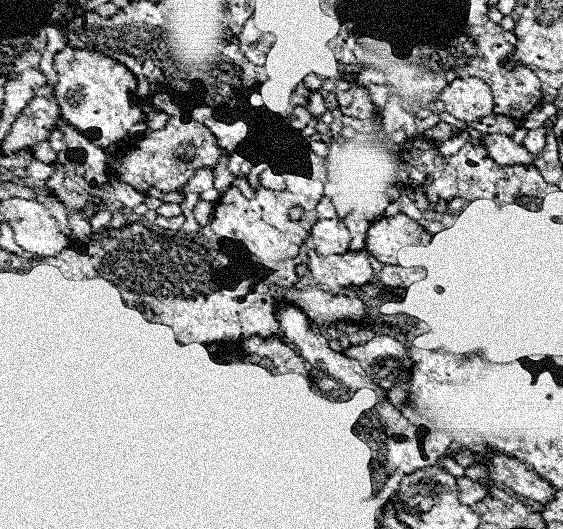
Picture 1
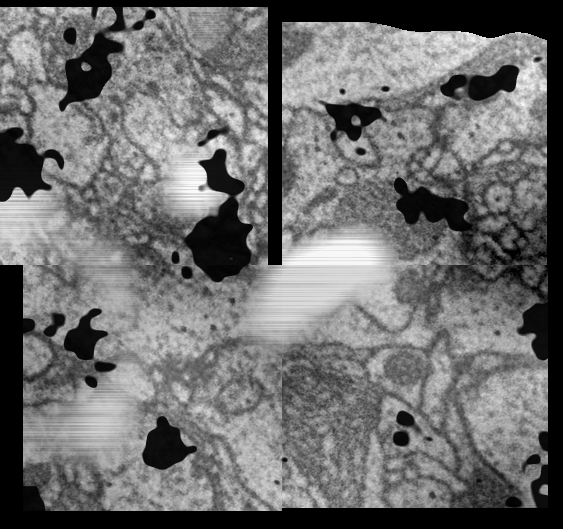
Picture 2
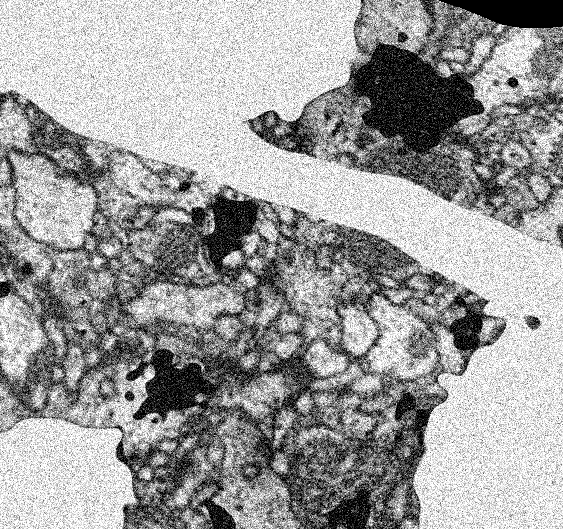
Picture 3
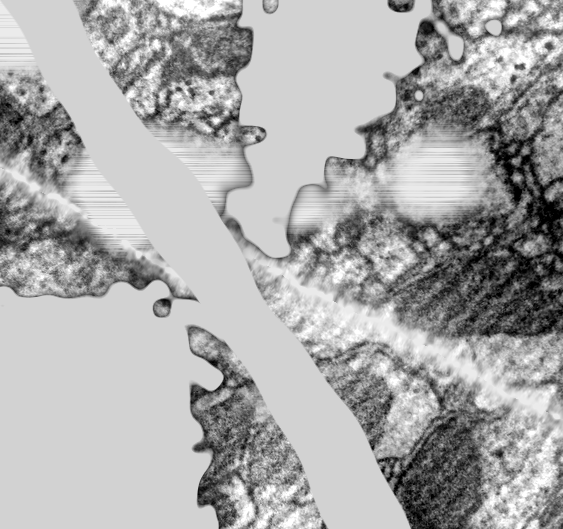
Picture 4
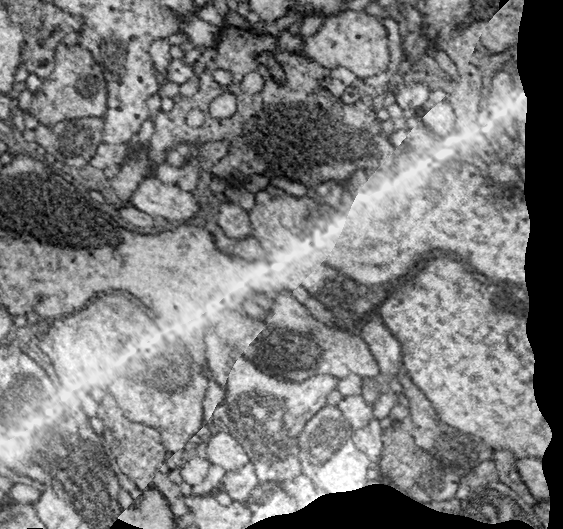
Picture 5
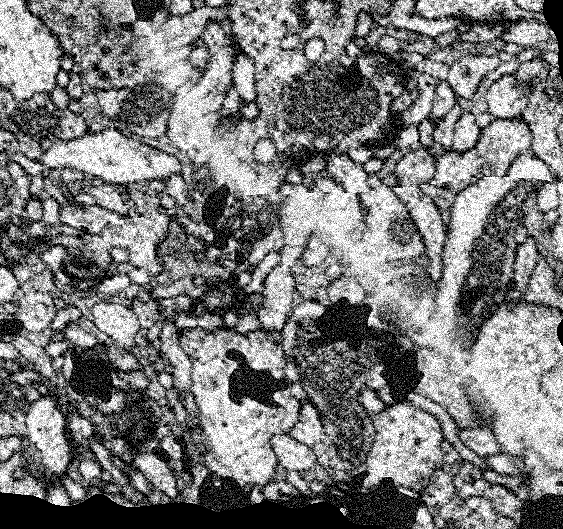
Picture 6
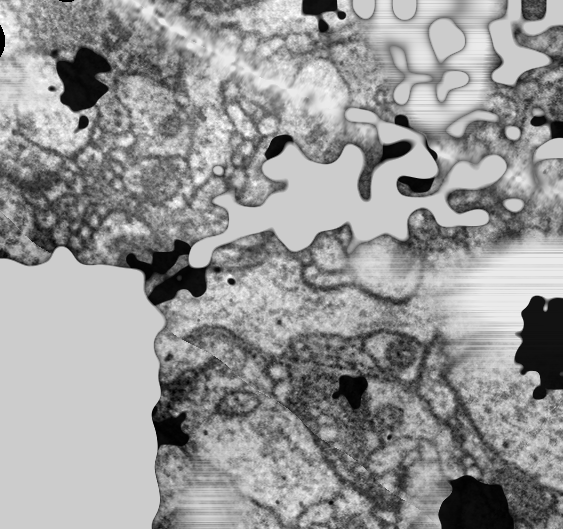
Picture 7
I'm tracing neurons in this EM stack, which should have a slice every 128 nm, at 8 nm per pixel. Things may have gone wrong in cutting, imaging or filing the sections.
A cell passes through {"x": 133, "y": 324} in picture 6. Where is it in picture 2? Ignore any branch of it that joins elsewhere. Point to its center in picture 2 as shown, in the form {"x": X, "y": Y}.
{"x": 135, "y": 382}

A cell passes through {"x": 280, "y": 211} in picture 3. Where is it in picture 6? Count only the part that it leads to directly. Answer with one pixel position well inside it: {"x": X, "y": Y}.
{"x": 244, "y": 74}

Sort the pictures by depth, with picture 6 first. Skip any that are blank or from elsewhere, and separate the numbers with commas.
6, 3, 2, 7, 5, 4, 1

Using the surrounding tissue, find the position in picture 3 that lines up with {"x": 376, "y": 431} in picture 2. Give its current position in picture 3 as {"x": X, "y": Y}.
{"x": 400, "y": 487}

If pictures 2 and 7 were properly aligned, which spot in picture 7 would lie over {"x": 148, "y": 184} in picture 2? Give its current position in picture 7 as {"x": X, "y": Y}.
{"x": 135, "y": 153}

